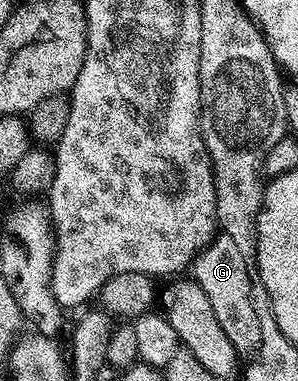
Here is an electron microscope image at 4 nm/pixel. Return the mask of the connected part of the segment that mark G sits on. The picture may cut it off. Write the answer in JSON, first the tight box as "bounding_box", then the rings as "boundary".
{"bounding_box":[190,234,262,357],"boundary":[[[217,234],[196,253],[190,265],[191,279],[202,286],[206,298],[210,298],[210,306],[222,325],[226,338],[230,338],[230,346],[241,357],[251,357],[262,342],[262,325],[258,322],[258,313],[254,311],[254,298],[250,294],[254,276],[250,271],[250,262],[242,258],[235,243],[228,236]]]}

